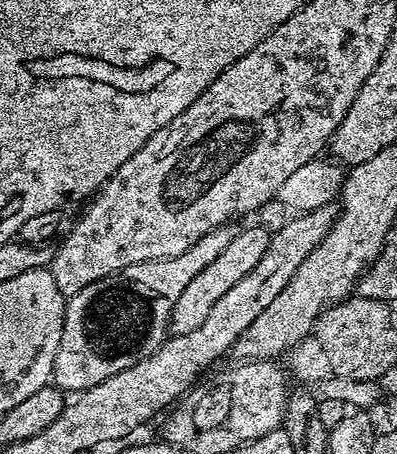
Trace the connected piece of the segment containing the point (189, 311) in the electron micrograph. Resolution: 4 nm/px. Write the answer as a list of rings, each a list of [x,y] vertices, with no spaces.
[[[248,226],[245,230],[237,229],[232,241],[219,253],[218,258],[211,261],[202,272],[198,272],[198,276],[190,280],[186,292],[178,296],[178,304],[174,304],[174,310],[168,321],[169,331],[172,334],[181,334],[194,332],[194,328],[199,328],[206,320],[206,315],[214,309],[215,302],[234,284],[238,284],[238,280],[242,280],[242,276],[246,276],[246,272],[250,272],[254,264],[258,264],[271,239],[272,234],[260,226]]]

